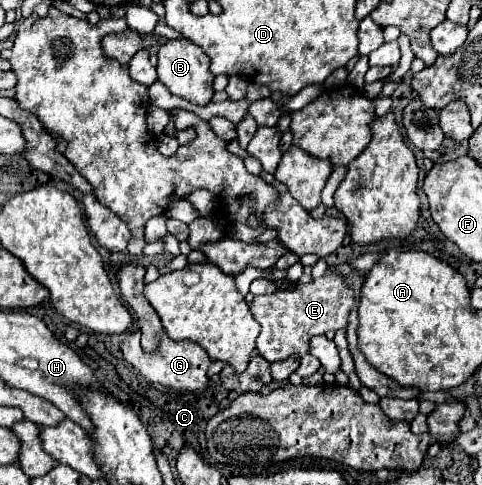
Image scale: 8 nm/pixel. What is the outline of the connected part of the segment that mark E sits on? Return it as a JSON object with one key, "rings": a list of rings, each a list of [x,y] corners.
{"rings":[[[324,274],[308,284],[298,282],[296,290],[286,292],[278,290],[266,296],[254,296],[250,312],[256,322],[262,326],[260,336],[256,338],[256,348],[262,358],[268,362],[284,360],[292,354],[300,356],[300,368],[296,370],[302,378],[318,372],[320,360],[308,354],[308,344],[312,336],[326,334],[328,330],[344,330],[348,324],[348,314],[354,304],[354,292],[344,284],[344,276]]]}

